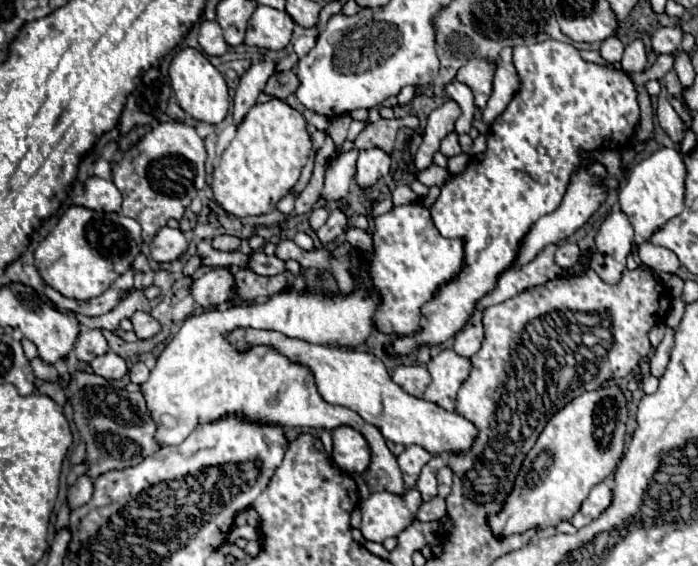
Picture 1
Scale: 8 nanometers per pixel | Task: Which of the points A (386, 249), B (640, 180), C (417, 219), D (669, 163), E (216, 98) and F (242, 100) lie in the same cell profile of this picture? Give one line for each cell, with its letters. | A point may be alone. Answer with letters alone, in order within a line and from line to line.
A C
B D
E
F

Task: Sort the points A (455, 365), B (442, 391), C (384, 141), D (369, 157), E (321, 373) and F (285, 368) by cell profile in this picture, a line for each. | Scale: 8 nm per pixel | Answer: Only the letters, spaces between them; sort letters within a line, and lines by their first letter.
A B
C
D
E
F

